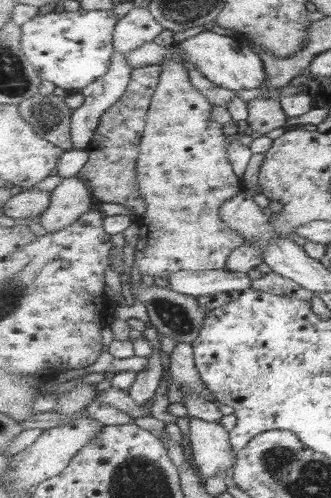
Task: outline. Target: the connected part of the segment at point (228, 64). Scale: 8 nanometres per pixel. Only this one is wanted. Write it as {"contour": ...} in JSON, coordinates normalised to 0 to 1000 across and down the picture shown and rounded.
{"contour":[[[616,62],[532,90],[532,100],[659,175],[704,183],[755,181],[795,177],[807,161],[801,127],[789,112],[704,72]]]}

